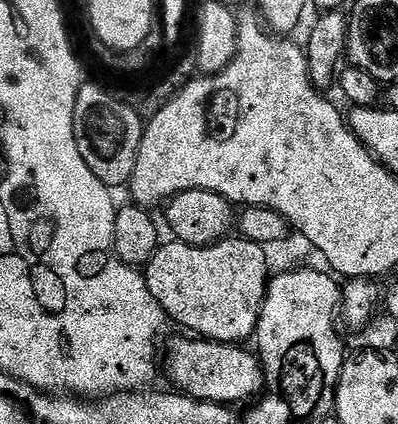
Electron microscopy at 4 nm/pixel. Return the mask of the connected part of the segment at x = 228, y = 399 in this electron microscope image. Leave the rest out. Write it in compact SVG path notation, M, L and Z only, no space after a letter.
M202 337L187 338L191 339L175 339L167 347L167 371L182 394L190 395L192 399L206 399L208 403L236 405L246 399L254 400L264 390L263 365L254 350L246 351L246 346L233 343L213 343Z

